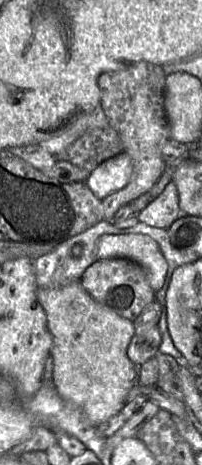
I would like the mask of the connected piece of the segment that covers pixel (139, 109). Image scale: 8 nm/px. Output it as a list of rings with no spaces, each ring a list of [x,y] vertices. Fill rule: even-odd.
[[[147,61],[133,63],[124,69],[103,72],[98,77],[100,106],[108,124],[118,132],[123,152],[131,157],[134,166],[129,183],[103,199],[105,220],[112,221],[121,206],[147,192],[166,169],[162,147],[170,138],[170,125],[164,108],[165,77],[161,65]]]

